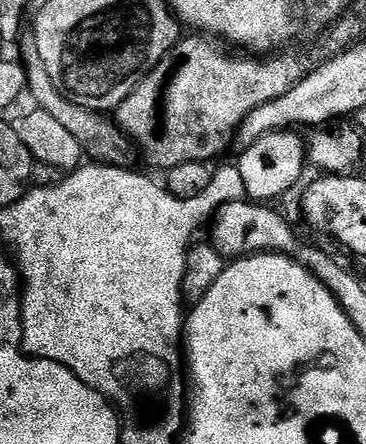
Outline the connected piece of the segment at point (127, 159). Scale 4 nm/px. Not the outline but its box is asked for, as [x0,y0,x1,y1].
[17,32,141,169]

